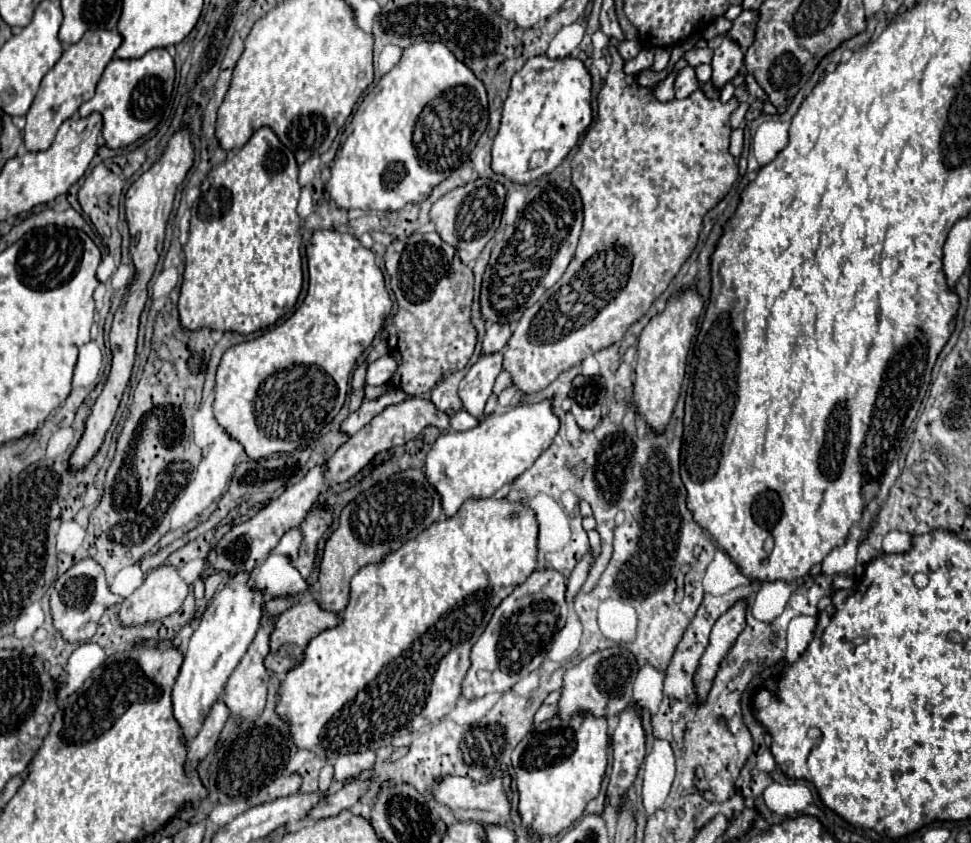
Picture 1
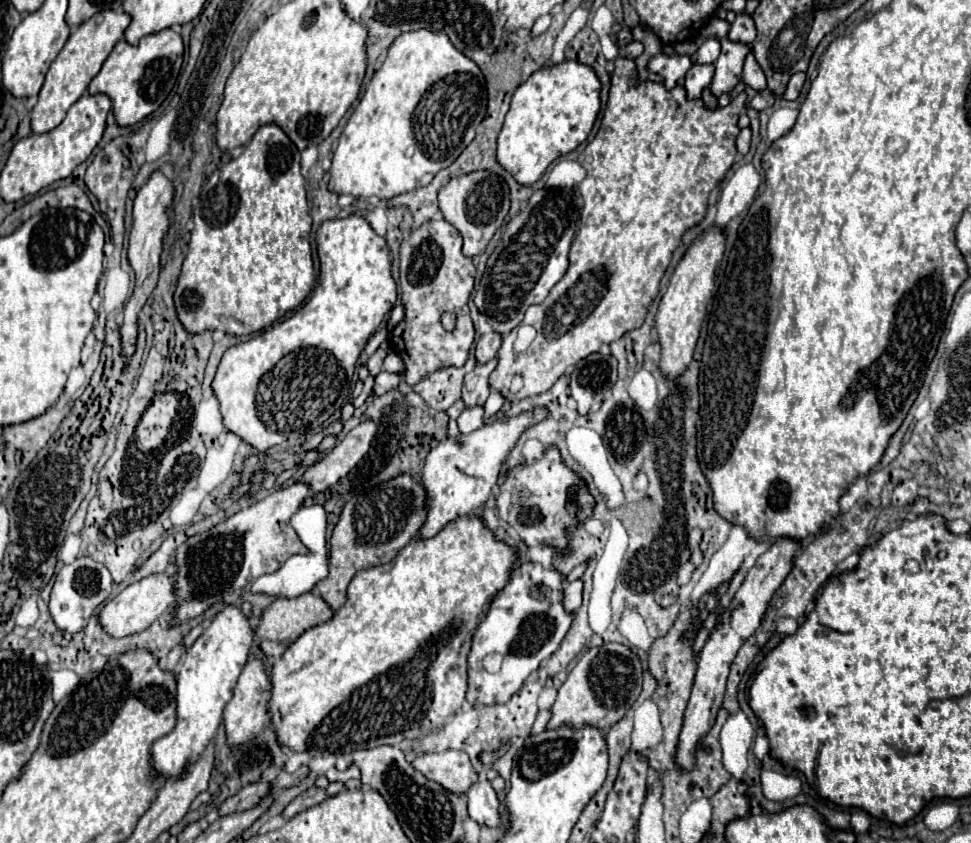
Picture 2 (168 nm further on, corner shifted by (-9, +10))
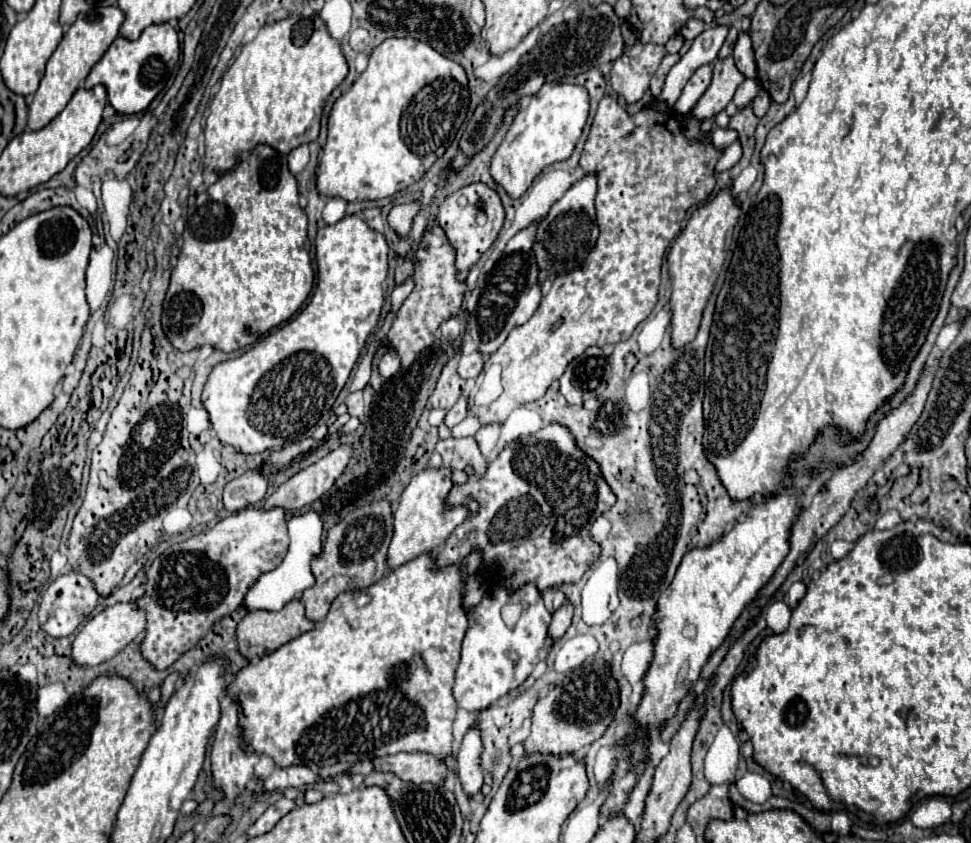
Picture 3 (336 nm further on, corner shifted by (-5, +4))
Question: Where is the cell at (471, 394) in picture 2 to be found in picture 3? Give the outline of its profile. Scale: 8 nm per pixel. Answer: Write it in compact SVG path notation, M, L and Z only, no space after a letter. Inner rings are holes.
M462 396L462 398L448 410L448 414L446 414L446 418L444 418L444 424L446 424L448 428L452 428L452 426L456 426L458 422L462 422L462 420L466 418L466 406L468 406L466 396Z

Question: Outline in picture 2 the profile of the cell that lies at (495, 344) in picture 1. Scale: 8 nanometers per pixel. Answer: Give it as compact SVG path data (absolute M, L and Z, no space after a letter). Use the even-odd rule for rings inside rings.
M494 330L480 336L480 340L476 344L476 360L480 364L486 364L488 360L492 360L498 354L500 344L502 344L502 336L498 332L494 332Z

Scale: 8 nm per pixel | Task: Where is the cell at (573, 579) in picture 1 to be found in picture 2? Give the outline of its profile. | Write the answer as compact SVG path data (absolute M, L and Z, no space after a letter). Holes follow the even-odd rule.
M574 580L570 582L570 586L564 588L564 606L572 614L582 606L582 588L584 588L582 580Z

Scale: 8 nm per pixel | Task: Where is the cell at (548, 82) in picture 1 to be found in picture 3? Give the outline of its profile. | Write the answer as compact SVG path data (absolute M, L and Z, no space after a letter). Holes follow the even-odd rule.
M552 84L542 86L536 96L532 96L528 108L518 112L510 130L506 132L502 144L498 146L490 174L506 190L510 198L520 198L532 184L532 180L556 162L568 160L588 118L588 92L584 86L572 84Z

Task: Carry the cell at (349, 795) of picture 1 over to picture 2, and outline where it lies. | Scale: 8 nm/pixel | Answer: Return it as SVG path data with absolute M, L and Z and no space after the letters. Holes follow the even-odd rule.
M310 788L310 790L306 790L304 794L300 794L298 798L294 798L294 800L284 808L282 816L284 816L286 820L290 820L292 816L296 816L296 814L300 814L300 812L312 808L312 806L322 804L326 798L328 798L328 792L326 792L324 788Z

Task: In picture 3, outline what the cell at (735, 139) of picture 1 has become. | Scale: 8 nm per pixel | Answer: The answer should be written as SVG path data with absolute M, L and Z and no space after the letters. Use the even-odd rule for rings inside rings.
M734 142L734 144L730 144L724 152L722 152L722 156L720 156L720 160L718 160L718 164L716 164L716 174L718 172L724 172L724 170L730 170L738 160L740 160L740 156L742 156L742 148L740 148L740 142Z

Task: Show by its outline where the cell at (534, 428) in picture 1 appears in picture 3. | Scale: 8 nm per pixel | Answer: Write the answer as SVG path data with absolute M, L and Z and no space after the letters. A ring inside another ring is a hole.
M444 466L438 470L426 468L424 472L412 478L412 482L402 492L400 504L394 512L394 536L386 558L388 570L394 570L420 554L436 552L438 546L442 546L446 538L452 534L452 530L464 522L464 518L468 516L466 508L452 508L452 510L444 508L444 498L450 488L452 488L450 470Z

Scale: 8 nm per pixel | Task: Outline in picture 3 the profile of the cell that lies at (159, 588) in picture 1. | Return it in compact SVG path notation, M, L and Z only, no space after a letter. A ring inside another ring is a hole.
M134 602L116 604L116 606L102 610L92 620L88 620L86 626L78 632L78 636L72 644L72 654L70 654L72 662L76 666L82 666L82 668L92 668L92 666L98 666L106 660L114 658L124 646L128 646L138 634L144 632L144 622L146 622L144 612L136 610Z

